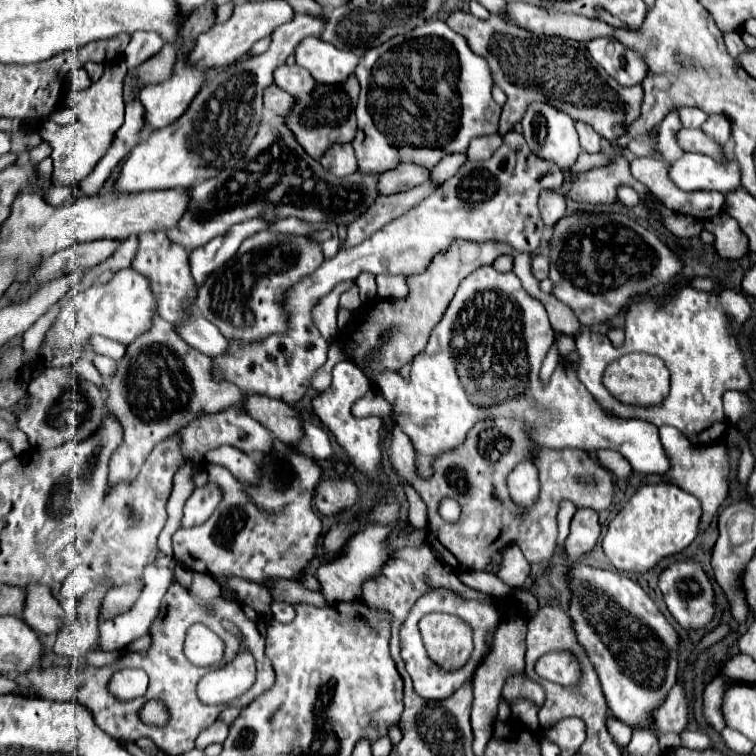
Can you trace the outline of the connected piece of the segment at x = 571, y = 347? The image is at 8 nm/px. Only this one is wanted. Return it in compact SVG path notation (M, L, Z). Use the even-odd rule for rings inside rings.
M556 332L557 346L562 357L567 357L569 354L576 350L574 338L565 334Z

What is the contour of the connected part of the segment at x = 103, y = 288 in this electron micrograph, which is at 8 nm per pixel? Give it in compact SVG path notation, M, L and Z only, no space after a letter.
M127 267L117 271L105 285L95 283L81 293L73 293L65 301L55 325L47 331L45 341L55 347L73 349L77 355L85 353L85 343L95 333L129 345L135 337L145 333L149 325L153 325L153 313L157 313L157 301L151 291L149 279L133 267Z

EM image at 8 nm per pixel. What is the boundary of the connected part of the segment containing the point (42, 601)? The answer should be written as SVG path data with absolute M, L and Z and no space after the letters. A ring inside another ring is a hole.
M29 585L23 621L41 635L55 635L63 625L63 609L45 585Z

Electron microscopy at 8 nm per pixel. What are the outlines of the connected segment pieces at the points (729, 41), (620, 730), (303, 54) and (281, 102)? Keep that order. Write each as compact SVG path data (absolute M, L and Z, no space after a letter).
M725 33L725 45L727 45L727 51L731 53L731 57L739 63L739 57L741 53L747 53L749 47L743 43L741 35L739 33Z
M611 717L609 719L609 731L611 731L611 735L613 735L613 739L617 741L617 745L621 745L621 748L627 747L627 743L631 741L631 727L627 727L625 723L621 723L621 721L617 721L615 717Z
M305 37L295 51L297 65L305 67L317 83L321 85L337 85L343 83L357 67L357 57L353 53L345 53L319 37Z
M271 85L265 89L265 103L267 103L267 109L279 113L279 115L287 115L289 109L293 107L293 101L295 97L285 93L283 89L279 89L277 85Z

